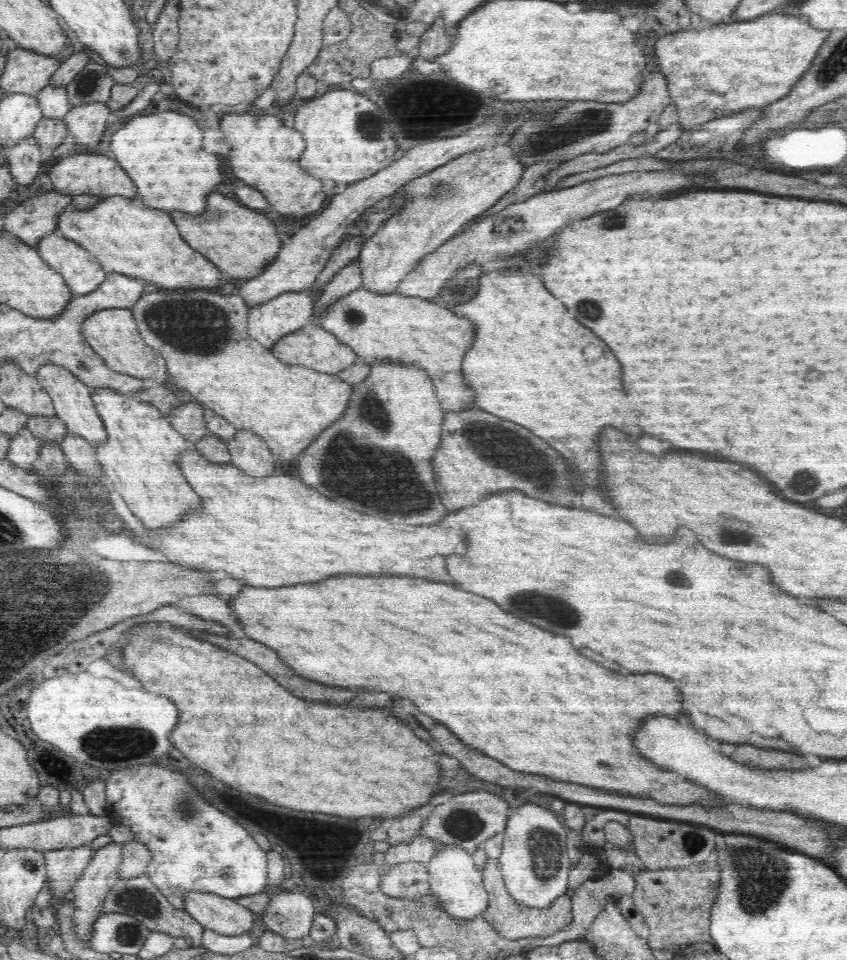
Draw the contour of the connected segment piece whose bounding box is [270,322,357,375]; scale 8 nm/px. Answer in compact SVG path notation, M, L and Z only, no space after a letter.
M312 324L303 326L300 330L291 332L275 342L270 350L276 358L290 365L300 365L312 370L335 375L352 366L357 354L336 335L324 328Z

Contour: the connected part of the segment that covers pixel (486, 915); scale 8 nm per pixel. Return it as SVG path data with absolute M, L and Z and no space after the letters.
M487 857L481 875L483 876L483 885L488 893L488 908L484 910L481 917L487 920L493 929L505 939L518 940L531 936L550 936L553 932L558 932L570 924L572 902L568 894L556 898L548 908L529 908L516 903L516 900L508 893L498 859Z

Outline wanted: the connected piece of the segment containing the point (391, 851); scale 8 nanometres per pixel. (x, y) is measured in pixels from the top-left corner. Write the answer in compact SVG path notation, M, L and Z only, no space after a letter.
M416 835L407 843L390 846L384 853L386 866L396 866L402 862L422 862L426 864L443 843L436 842L424 835Z

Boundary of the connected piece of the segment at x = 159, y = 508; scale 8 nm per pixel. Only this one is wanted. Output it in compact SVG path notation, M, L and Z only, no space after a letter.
M106 387L93 389L93 405L106 428L107 439L93 447L97 462L104 466L116 492L126 500L130 512L148 528L164 528L178 522L186 512L200 508L200 496L188 486L176 460L191 445L169 420L150 403Z

